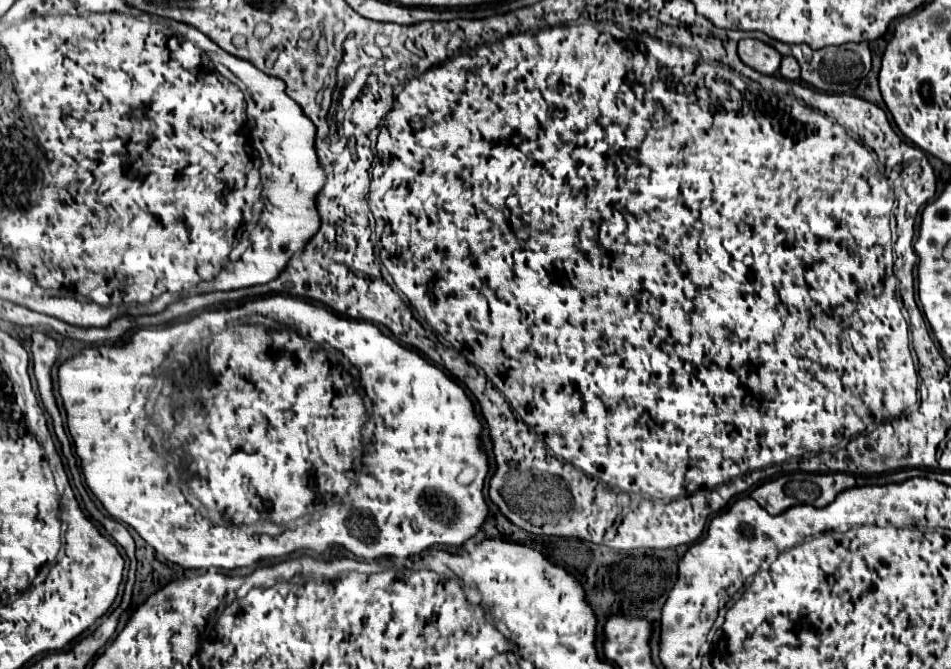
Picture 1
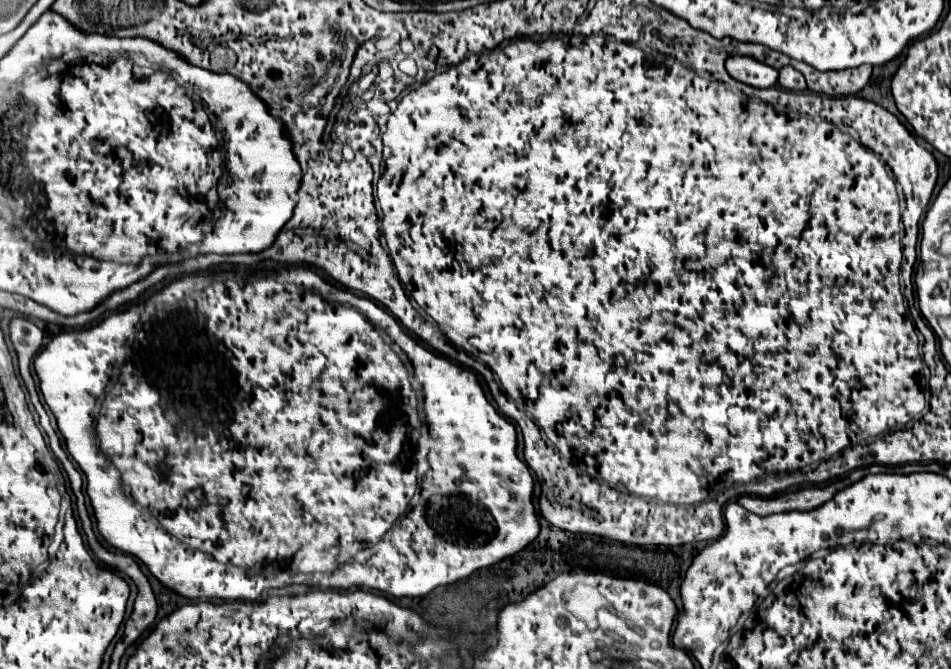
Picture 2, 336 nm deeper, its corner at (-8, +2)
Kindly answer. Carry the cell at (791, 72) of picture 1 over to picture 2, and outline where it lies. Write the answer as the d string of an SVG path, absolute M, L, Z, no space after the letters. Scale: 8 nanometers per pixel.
M783 66L779 70L779 84L787 90L795 90L795 92L801 92L807 88L805 84L805 78L801 72L797 72L793 66Z

